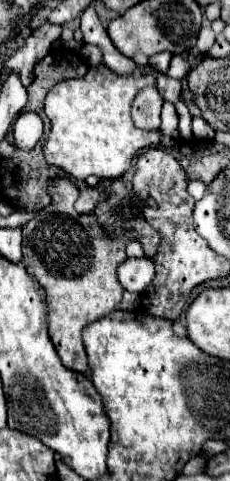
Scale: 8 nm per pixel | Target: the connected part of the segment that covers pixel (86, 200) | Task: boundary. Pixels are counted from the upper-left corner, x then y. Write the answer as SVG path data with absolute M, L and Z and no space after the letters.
M82 182L80 184L80 198L78 198L78 212L92 212L96 208L96 200L94 200L94 190Z

